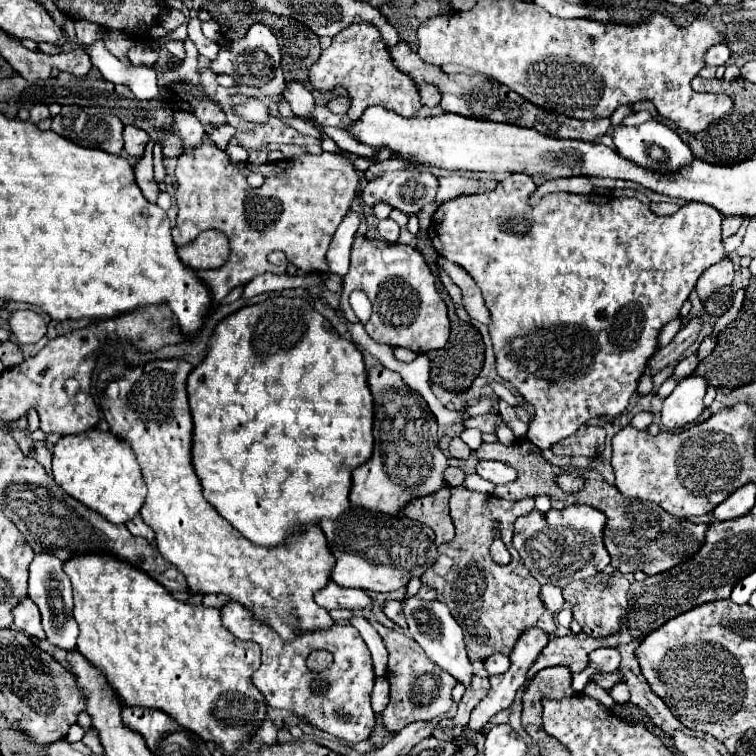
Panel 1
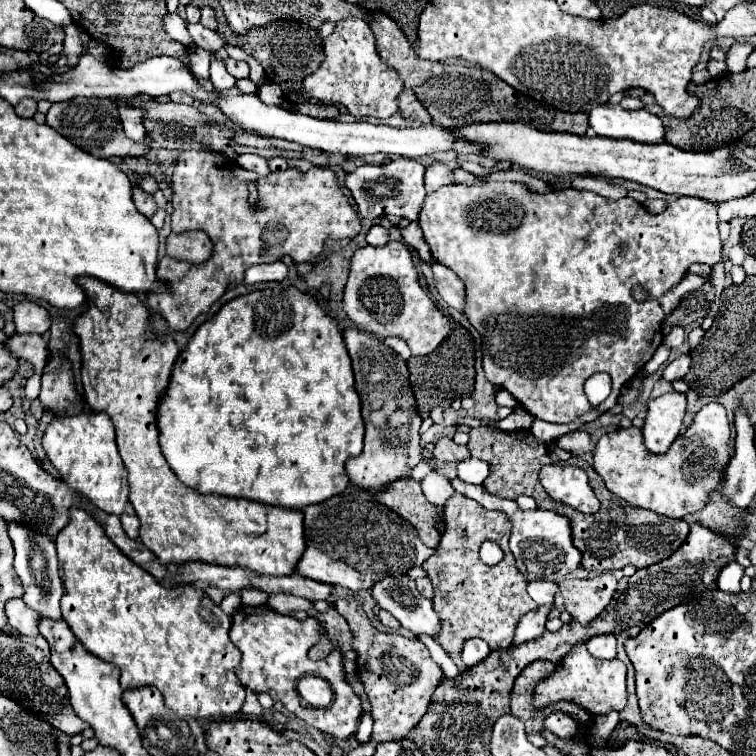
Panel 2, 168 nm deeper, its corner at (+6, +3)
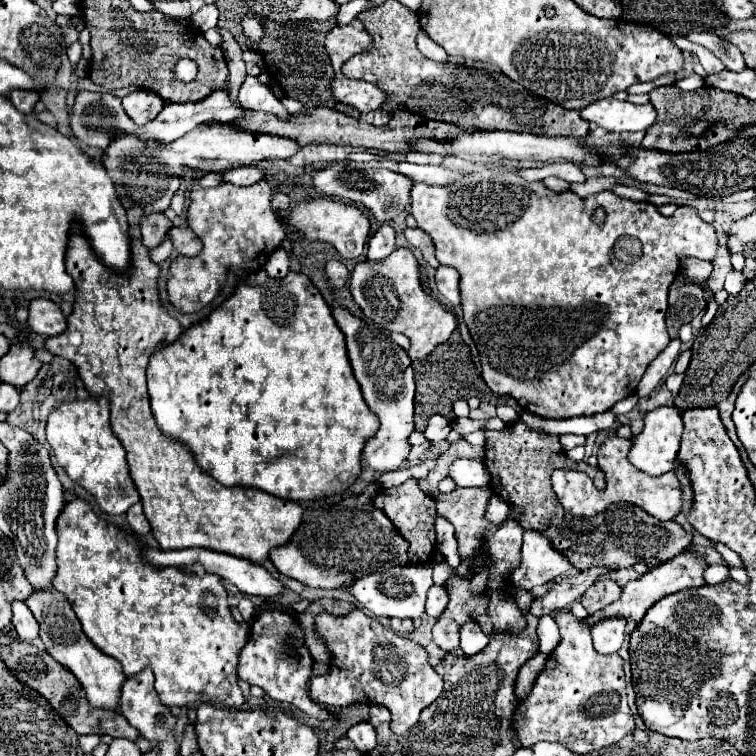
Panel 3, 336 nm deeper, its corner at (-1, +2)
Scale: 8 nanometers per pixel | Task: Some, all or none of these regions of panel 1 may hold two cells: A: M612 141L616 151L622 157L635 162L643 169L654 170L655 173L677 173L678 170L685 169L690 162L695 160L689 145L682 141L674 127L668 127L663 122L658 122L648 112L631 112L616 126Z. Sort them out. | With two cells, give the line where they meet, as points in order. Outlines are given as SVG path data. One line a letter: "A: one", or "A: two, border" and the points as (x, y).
A: two, border (652, 118), (638, 125), (623, 123)

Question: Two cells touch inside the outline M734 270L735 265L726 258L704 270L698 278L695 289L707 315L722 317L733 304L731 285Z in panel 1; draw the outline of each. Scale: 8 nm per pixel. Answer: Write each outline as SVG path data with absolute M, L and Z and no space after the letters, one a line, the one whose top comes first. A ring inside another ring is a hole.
M729 258L721 260L704 270L695 286L701 301L703 302L705 298L708 298L714 291L719 290L723 286L732 285L734 270L735 265Z
M731 285L723 286L714 291L703 301L703 312L712 317L722 317L733 304Z

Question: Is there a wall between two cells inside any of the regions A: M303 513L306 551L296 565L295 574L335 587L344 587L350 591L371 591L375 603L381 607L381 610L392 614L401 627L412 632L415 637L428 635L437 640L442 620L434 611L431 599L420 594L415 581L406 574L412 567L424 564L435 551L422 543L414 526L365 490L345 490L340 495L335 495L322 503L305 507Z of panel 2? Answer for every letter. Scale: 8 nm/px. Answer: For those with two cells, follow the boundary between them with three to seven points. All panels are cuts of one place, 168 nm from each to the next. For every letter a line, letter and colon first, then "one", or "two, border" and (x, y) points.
A: two, border (406, 575), (401, 574), (382, 578), (371, 590)

